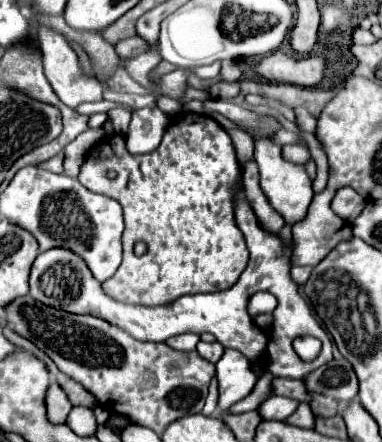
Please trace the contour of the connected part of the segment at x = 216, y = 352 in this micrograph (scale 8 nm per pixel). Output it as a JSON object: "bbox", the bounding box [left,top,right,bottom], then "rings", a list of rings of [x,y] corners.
{"bbox":[198,342,224,364],"rings":[[[198,342],[198,354],[212,364],[216,364],[222,358],[222,352],[224,352],[224,346],[220,346],[218,342],[212,342],[212,344]]]}

